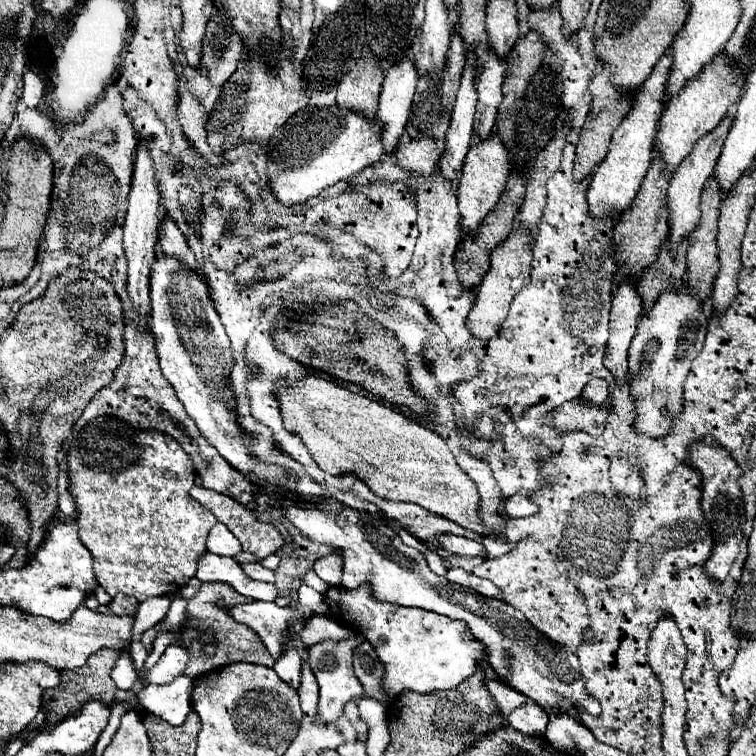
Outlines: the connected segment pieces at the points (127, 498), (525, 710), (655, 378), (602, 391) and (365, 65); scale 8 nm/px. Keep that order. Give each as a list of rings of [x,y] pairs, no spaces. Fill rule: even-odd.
[[[99,415],[67,443],[67,465],[69,493],[77,509],[79,539],[93,555],[97,583],[111,597],[125,593],[141,603],[149,597],[179,591],[195,575],[197,561],[203,551],[207,551],[207,535],[217,519],[191,499],[189,489],[195,487],[197,479],[193,459],[173,437],[155,429],[135,429],[115,415]]]
[[[525,703],[507,717],[507,723],[527,735],[543,735],[547,725],[547,713],[537,703]]]
[[[681,287],[675,293],[663,293],[653,309],[641,317],[629,347],[627,373],[637,411],[633,421],[633,431],[637,435],[663,439],[671,431],[673,421],[683,413],[683,383],[693,359],[701,353],[707,323],[709,321],[701,309],[701,303],[689,293],[687,287]],[[665,411],[669,411],[671,417],[665,417]]]
[[[595,379],[591,383],[587,383],[579,395],[579,399],[583,399],[589,405],[603,405],[607,401],[607,383],[601,379]]]
[[[365,53],[357,65],[343,77],[337,89],[337,107],[345,107],[367,119],[377,111],[377,99],[383,83],[383,69],[371,53]]]

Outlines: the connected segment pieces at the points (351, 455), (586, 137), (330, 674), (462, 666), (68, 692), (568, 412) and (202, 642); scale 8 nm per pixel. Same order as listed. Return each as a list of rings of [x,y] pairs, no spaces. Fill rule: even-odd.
[[[307,377],[289,387],[279,379],[277,387],[287,431],[303,439],[323,471],[331,475],[355,471],[383,499],[411,501],[465,529],[489,533],[477,517],[479,493],[475,483],[459,469],[449,447],[431,429],[329,379]]]
[[[591,59],[591,61],[595,65],[595,71],[593,71],[595,75],[589,85],[589,93],[593,99],[591,99],[591,111],[585,119],[585,125],[581,129],[581,137],[579,137],[579,143],[575,149],[577,157],[575,157],[575,167],[573,167],[573,179],[577,179],[577,181],[589,179],[593,169],[605,159],[611,135],[619,127],[619,123],[623,121],[623,117],[627,115],[627,111],[631,107],[631,99],[615,99],[615,93],[611,91],[611,83],[607,83],[607,67],[597,63],[595,59]]]
[[[357,639],[347,641],[323,641],[309,649],[309,667],[319,683],[319,705],[317,705],[317,721],[319,723],[333,723],[343,715],[343,707],[353,699],[363,695],[363,685],[353,673],[351,655]]]
[[[363,583],[357,589],[333,585],[323,595],[323,603],[329,609],[329,617],[333,617],[343,627],[357,627],[357,631],[365,635],[365,639],[375,647],[375,653],[385,669],[383,693],[389,701],[403,695],[405,691],[427,695],[453,689],[461,681],[473,677],[475,671],[481,671],[485,665],[489,665],[483,643],[475,639],[467,623],[425,609],[383,603],[375,599],[369,583]]]
[[[103,647],[103,649],[95,651],[87,659],[87,663],[83,667],[61,671],[61,683],[57,687],[45,689],[43,691],[43,697],[41,697],[41,709],[47,711],[43,729],[53,729],[57,723],[61,723],[63,719],[67,719],[69,715],[75,715],[77,711],[81,711],[83,705],[89,703],[89,701],[113,703],[113,695],[115,695],[117,687],[115,687],[115,683],[113,683],[113,679],[111,679],[109,673],[113,669],[115,659],[117,659],[117,651],[115,649],[109,649],[109,647]]]
[[[573,399],[547,413],[545,423],[553,427],[557,433],[585,431],[591,435],[599,435],[603,431],[603,421],[607,413],[609,411],[603,407],[587,407],[585,403]]]
[[[203,583],[201,589],[197,591],[195,597],[189,599],[189,607],[187,607],[187,621],[183,623],[181,627],[181,635],[183,635],[183,641],[179,643],[181,647],[189,649],[191,655],[195,655],[195,659],[191,659],[185,675],[189,677],[195,677],[195,675],[201,675],[201,673],[207,673],[219,665],[227,665],[227,663],[233,663],[233,661],[251,661],[251,663],[259,663],[259,665],[265,665],[265,667],[273,667],[273,657],[269,655],[267,647],[263,645],[263,641],[259,639],[259,635],[255,635],[251,629],[247,629],[245,625],[239,625],[235,623],[227,613],[219,611],[215,607],[215,599],[217,597],[223,597],[227,603],[235,605],[235,603],[247,603],[251,599],[243,597],[243,595],[237,595],[231,587],[227,587],[227,583]],[[207,643],[217,643],[217,653],[215,657],[211,659],[203,659],[199,655],[199,651],[207,645]]]

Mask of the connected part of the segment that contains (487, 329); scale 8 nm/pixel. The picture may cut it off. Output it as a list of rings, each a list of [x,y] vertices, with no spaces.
[[[515,227],[511,231],[511,235],[505,239],[505,243],[493,251],[489,271],[485,273],[485,277],[477,289],[477,299],[475,299],[475,305],[467,319],[467,329],[471,331],[473,337],[489,341],[499,335],[499,329],[501,329],[503,321],[507,319],[507,311],[509,311],[509,305],[511,305],[515,293],[529,283],[531,245],[533,245],[533,239],[531,239],[529,231],[519,231],[519,227]]]

